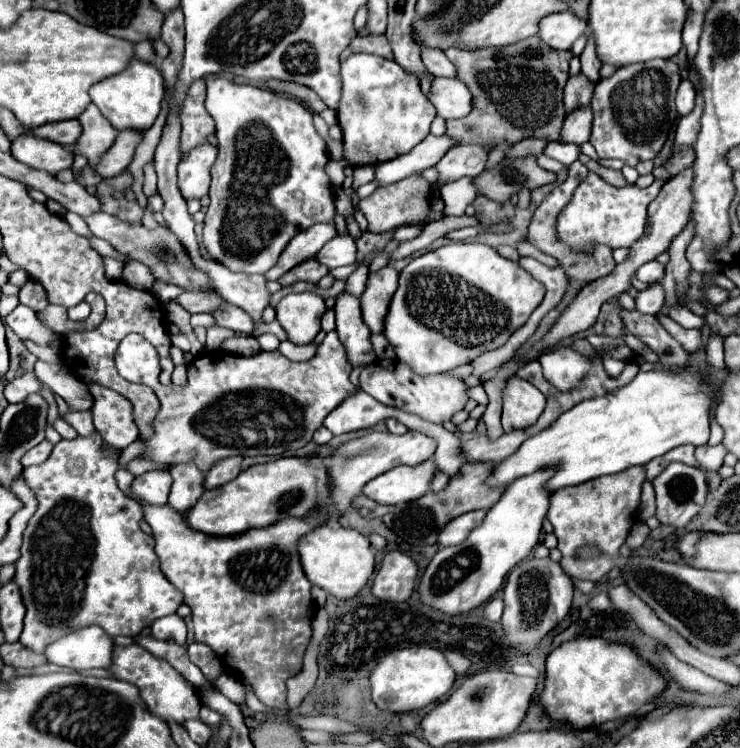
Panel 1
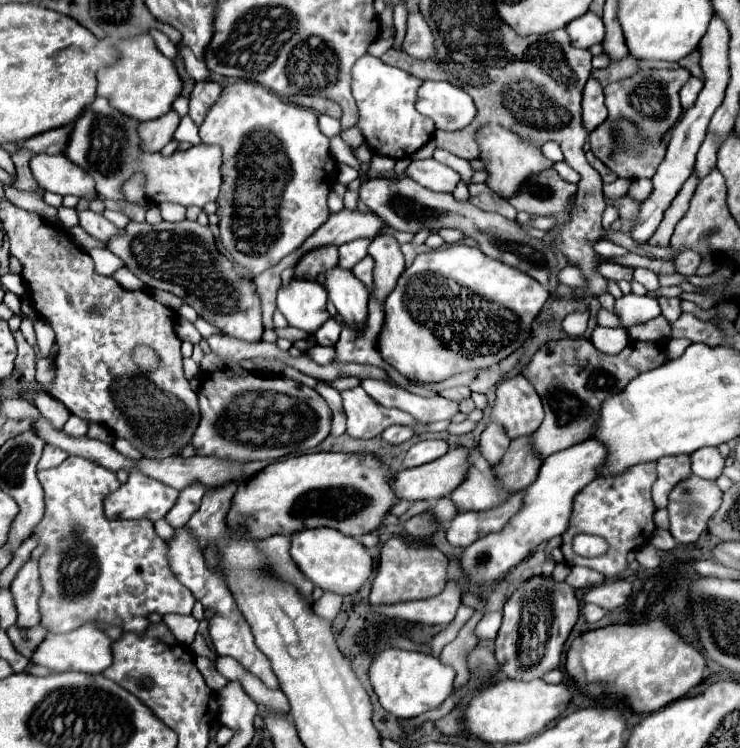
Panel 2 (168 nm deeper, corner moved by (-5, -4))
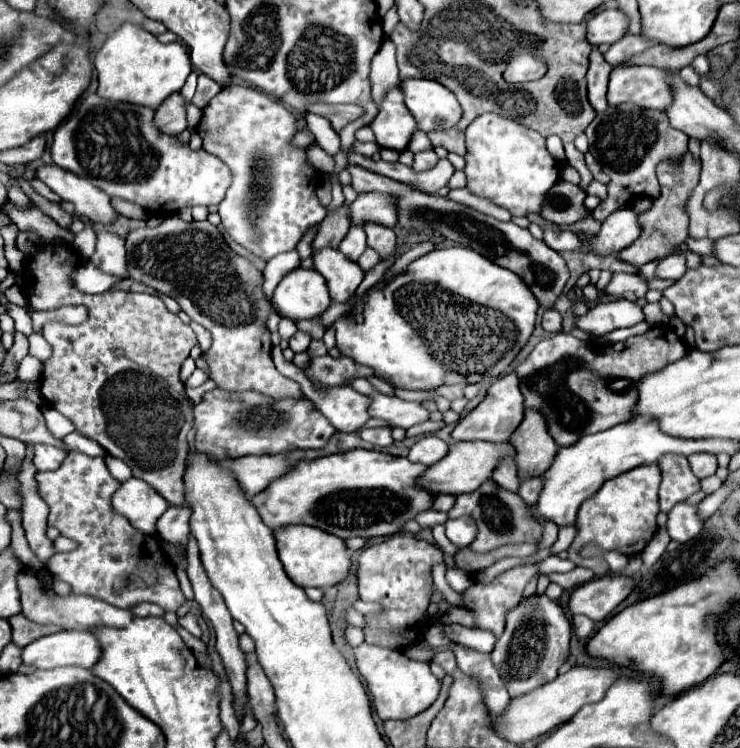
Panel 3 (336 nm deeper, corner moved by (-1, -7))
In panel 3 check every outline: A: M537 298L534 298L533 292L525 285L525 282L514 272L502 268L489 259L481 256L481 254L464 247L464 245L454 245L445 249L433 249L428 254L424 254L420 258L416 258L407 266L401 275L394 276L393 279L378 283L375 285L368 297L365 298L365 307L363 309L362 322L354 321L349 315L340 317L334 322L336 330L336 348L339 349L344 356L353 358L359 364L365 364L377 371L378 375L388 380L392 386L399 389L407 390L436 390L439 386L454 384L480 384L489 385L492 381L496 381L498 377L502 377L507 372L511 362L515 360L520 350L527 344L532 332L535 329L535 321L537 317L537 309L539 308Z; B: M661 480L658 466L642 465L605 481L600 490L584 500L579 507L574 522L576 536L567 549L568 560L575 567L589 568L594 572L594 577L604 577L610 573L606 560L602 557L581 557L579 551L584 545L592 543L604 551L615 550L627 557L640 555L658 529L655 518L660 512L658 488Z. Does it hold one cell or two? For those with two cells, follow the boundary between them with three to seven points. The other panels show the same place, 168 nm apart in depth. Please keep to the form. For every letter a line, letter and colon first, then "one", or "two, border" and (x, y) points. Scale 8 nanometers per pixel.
A: one
B: one

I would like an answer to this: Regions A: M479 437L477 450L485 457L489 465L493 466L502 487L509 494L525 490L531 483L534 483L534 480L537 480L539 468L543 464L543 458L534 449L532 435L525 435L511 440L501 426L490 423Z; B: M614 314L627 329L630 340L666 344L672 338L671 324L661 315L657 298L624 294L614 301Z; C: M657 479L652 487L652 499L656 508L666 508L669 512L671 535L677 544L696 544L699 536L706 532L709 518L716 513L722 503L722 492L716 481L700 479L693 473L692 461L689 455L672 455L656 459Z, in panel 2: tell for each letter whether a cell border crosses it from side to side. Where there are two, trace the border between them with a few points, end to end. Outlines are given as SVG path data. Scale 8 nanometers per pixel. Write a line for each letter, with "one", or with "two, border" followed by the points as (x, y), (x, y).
A: two, border (511, 440), (500, 461), (493, 466)
B: two, border (660, 314), (643, 322), (626, 328)
C: two, border (694, 474), (682, 479), (670, 491), (666, 507)

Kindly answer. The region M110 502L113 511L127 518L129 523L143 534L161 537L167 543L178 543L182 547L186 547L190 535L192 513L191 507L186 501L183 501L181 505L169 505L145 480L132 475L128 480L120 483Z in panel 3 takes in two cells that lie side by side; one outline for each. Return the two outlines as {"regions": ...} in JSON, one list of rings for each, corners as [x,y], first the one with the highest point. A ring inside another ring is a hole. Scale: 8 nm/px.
{"regions":[[[[129,477],[111,497],[111,507],[143,534],[157,536],[156,522],[170,508],[169,503],[145,480]]],[[[186,501],[181,505],[170,505],[156,522],[157,537],[167,543],[178,543],[185,548],[190,535],[191,513],[191,507]]]]}

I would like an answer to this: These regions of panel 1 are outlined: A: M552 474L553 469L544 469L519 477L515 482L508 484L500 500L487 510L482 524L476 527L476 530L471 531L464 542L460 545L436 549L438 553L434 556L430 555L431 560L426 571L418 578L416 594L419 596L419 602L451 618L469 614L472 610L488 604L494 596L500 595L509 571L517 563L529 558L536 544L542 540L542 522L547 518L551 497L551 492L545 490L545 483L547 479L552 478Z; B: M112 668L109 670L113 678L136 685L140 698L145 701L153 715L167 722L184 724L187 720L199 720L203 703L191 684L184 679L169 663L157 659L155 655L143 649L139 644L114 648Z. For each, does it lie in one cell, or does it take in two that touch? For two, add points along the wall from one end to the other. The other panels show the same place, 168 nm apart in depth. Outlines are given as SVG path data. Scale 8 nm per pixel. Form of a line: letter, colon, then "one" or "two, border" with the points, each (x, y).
A: one
B: one

